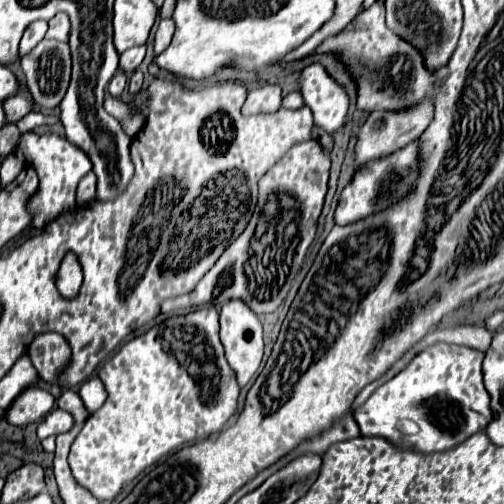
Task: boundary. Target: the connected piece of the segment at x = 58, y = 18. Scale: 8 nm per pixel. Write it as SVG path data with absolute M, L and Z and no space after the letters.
M56 14L52 20L48 20L48 32L46 38L54 38L60 42L68 42L70 36L70 20L66 14Z

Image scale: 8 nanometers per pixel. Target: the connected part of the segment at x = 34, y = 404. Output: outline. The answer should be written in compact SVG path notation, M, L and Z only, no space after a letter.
M28 388L5 414L7 421L15 426L26 426L42 420L54 408L54 396L44 388Z

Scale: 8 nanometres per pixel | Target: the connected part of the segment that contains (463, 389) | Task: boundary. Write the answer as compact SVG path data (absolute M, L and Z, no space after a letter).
M438 342L426 348L414 356L402 372L384 382L360 408L354 410L354 420L360 424L360 432L364 436L382 436L398 446L414 448L420 452L442 452L446 448L458 446L474 432L484 430L492 420L490 394L482 384L482 358L484 354L478 350L446 342Z

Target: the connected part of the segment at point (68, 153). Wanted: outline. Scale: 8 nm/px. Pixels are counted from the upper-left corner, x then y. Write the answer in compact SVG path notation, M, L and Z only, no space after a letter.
M26 132L20 142L20 150L26 156L26 164L32 166L40 178L38 194L30 200L30 212L34 216L34 226L44 228L58 214L76 206L76 186L78 182L92 170L92 162L78 146L70 144L66 138L56 134L38 136L34 132Z

